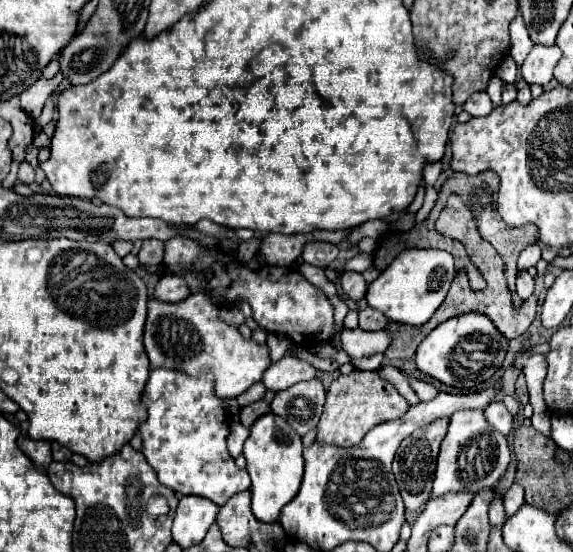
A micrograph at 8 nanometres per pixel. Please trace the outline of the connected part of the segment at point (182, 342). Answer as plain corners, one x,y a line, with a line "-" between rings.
197,292
179,304
169,304
151,298
145,322
145,350
151,360
151,368
167,366
185,374
215,374
215,392
221,398
237,398
251,384
261,382
263,372
271,366
267,344
257,344
239,334
235,326
225,324
219,318
219,310
211,300

